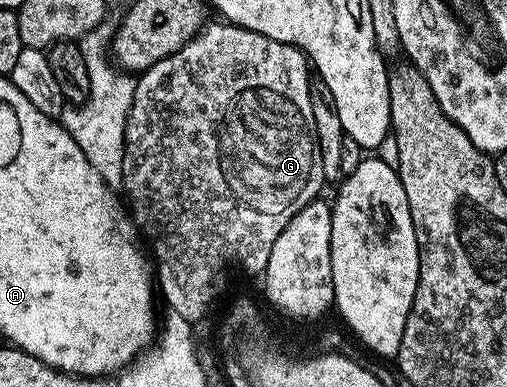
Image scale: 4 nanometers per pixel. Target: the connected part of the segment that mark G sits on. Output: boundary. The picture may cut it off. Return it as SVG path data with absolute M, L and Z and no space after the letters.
M224 20L216 21L202 26L190 42L183 44L183 48L159 60L159 64L144 71L136 79L133 109L125 121L123 168L119 179L119 185L125 189L123 198L133 219L133 225L137 227L147 246L149 241L148 249L155 263L155 282L159 287L160 297L161 294L165 297L164 305L179 312L183 319L192 324L197 324L204 316L205 305L213 298L213 285L220 280L225 266L232 264L233 258L247 273L264 275L267 260L271 256L271 244L279 240L279 232L287 228L291 216L295 216L295 212L302 210L308 202L314 201L320 195L317 193L325 182L325 173L321 167L321 149L317 143L311 116L311 66L305 55L291 44L271 40L259 32L245 30L242 26L232 25Z

